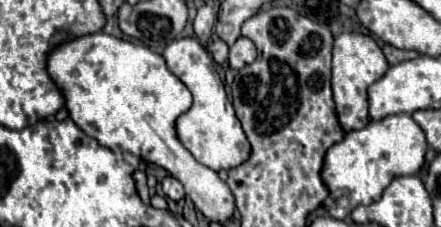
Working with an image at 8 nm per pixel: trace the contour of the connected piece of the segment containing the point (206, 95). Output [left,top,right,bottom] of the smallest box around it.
[163,38,249,172]

